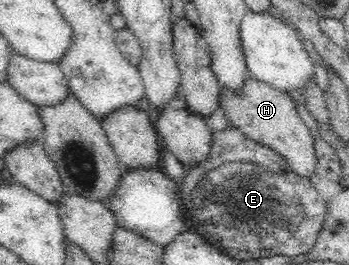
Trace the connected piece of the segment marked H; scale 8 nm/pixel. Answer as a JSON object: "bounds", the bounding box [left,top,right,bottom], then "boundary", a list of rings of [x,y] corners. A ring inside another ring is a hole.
{"bounds":[220,77,318,179],"boundary":[[[251,77],[247,78],[245,87],[239,95],[235,95],[228,89],[222,89],[222,87],[220,92],[221,109],[233,127],[239,128],[247,137],[265,147],[270,147],[272,151],[281,155],[297,176],[307,179],[316,173],[318,167],[315,150],[317,136],[301,120],[297,104],[288,92],[282,92],[268,83],[257,81]]]}

